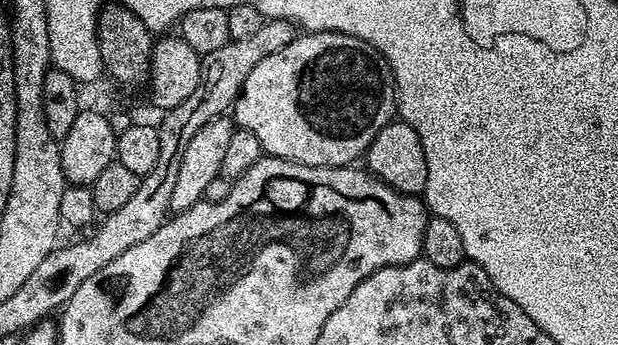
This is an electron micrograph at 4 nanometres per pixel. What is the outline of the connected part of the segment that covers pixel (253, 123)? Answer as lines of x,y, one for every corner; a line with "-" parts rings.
339,31
299,34
284,49
264,57
264,61
256,61
256,69
248,73
232,108
233,122
250,131
265,154
313,167
357,164
372,145
376,133
391,123
395,115
396,96
390,66
373,47

